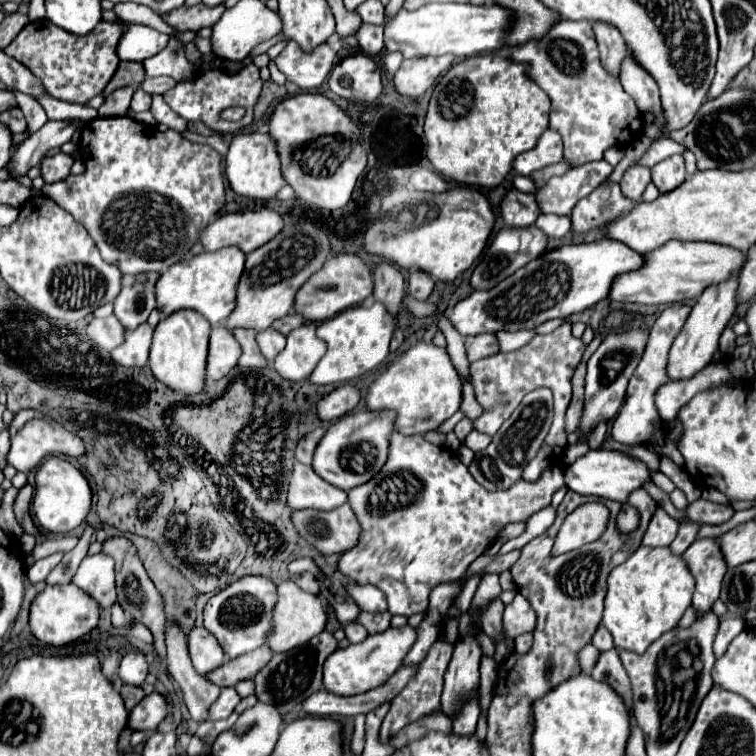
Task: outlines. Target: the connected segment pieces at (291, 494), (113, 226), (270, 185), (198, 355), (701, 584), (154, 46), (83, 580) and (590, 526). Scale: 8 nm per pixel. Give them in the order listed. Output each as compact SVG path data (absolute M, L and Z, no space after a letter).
M295 463L287 487L287 505L291 509L321 509L331 511L347 503L347 493L325 483L307 465Z
M107 117L107 119L93 119L89 123L85 123L85 127L81 129L81 139L79 141L79 157L85 163L85 171L81 175L69 175L69 179L63 179L61 183L51 183L45 185L41 189L43 195L49 195L49 199L53 199L55 203L59 203L61 209L69 211L89 233L89 237L95 241L97 249L101 251L101 257L107 263L113 263L115 267L119 267L119 271L123 275L139 275L139 273L149 273L149 271L165 271L167 267L171 267L173 263L181 261L189 249L197 243L197 233L199 229L203 229L205 225L209 225L217 211L225 205L225 183L223 183L223 171L221 171L221 155L217 151L213 151L207 145L197 145L187 141L181 133L167 129L167 131L159 131L157 127L147 127L141 125L139 121L135 121L133 117Z
M239 133L229 143L229 153L225 157L225 173L237 195L251 199L271 199L285 185L281 175L281 159L277 157L277 147L267 133Z
M175 311L173 315L161 319L153 331L153 343L149 351L149 367L153 375L161 383L183 395L201 393L205 383L209 331L211 331L209 321L203 315L197 315L197 311Z
M697 539L683 555L685 565L695 577L695 593L691 607L695 609L697 619L707 615L713 603L719 597L721 581L727 573L725 559L719 551L719 545L713 539Z
M131 23L117 45L117 55L123 61L145 61L163 51L169 45L169 39L171 35Z
M105 553L87 555L73 575L73 583L89 593L101 607L111 607L115 603L113 559Z
M583 503L569 513L555 537L553 555L567 553L601 537L609 519L609 509L603 503Z

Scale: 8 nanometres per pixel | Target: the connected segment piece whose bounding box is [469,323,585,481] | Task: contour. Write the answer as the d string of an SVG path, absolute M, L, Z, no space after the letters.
M563 323L553 333L537 335L527 345L523 345L517 351L509 353L497 353L485 359L479 359L469 365L469 381L475 389L477 401L487 409L479 419L473 421L473 429L495 435L501 423L517 409L521 403L521 397L525 397L529 391L535 391L539 387L549 387L553 391L555 399L555 419L551 425L549 435L543 441L543 447L539 449L537 457L525 467L523 479L535 481L543 469L557 465L563 457L563 451L567 447L567 433L565 433L565 409L571 401L571 377L575 367L581 361L581 355L585 351L585 345L581 339L575 339L571 335L571 323Z

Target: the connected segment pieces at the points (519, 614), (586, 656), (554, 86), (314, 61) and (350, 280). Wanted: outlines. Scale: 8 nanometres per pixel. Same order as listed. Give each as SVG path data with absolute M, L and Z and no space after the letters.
M517 592L515 599L508 605L505 605L503 611L503 639L515 639L517 635L525 631L535 629L535 611L521 593Z
M591 643L585 645L585 647L579 651L579 655L577 655L577 657L579 657L579 665L583 667L585 673L589 673L589 671L593 669L593 665L595 665L595 661L597 661L597 659L595 659L597 655L599 655L599 651L597 651Z
M563 19L541 41L527 41L525 45L511 49L509 57L513 61L529 63L529 77L551 97L549 129L557 131L563 137L563 145L565 145L563 157L565 157L565 161L571 163L571 167L587 163L587 161L599 161L599 159L603 159L605 149L625 145L625 141L621 139L623 131L629 131L631 137L639 137L639 133L643 131L641 111L633 103L633 97L629 97L625 93L625 89L621 87L617 77L609 75L609 71L605 71L605 67L601 67L597 41L591 33L589 21Z
M289 41L277 55L275 65L287 77L287 81L295 83L299 89L317 89L329 75L333 59L335 51L327 43L319 45L313 53L305 53L297 43Z
M343 253L333 257L329 263L325 263L323 269L317 271L297 291L295 311L299 311L309 321L327 321L333 315L341 313L343 309L363 303L373 293L373 289L375 289L375 281L373 281L373 271L369 269L369 265L353 253Z

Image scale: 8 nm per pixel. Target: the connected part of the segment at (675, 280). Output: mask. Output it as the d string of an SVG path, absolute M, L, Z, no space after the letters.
M669 241L663 247L647 253L645 259L647 261L639 271L625 273L615 279L609 299L641 305L663 305L663 303L681 303L689 299L699 299L707 287L731 279L745 265L743 251L717 243Z

